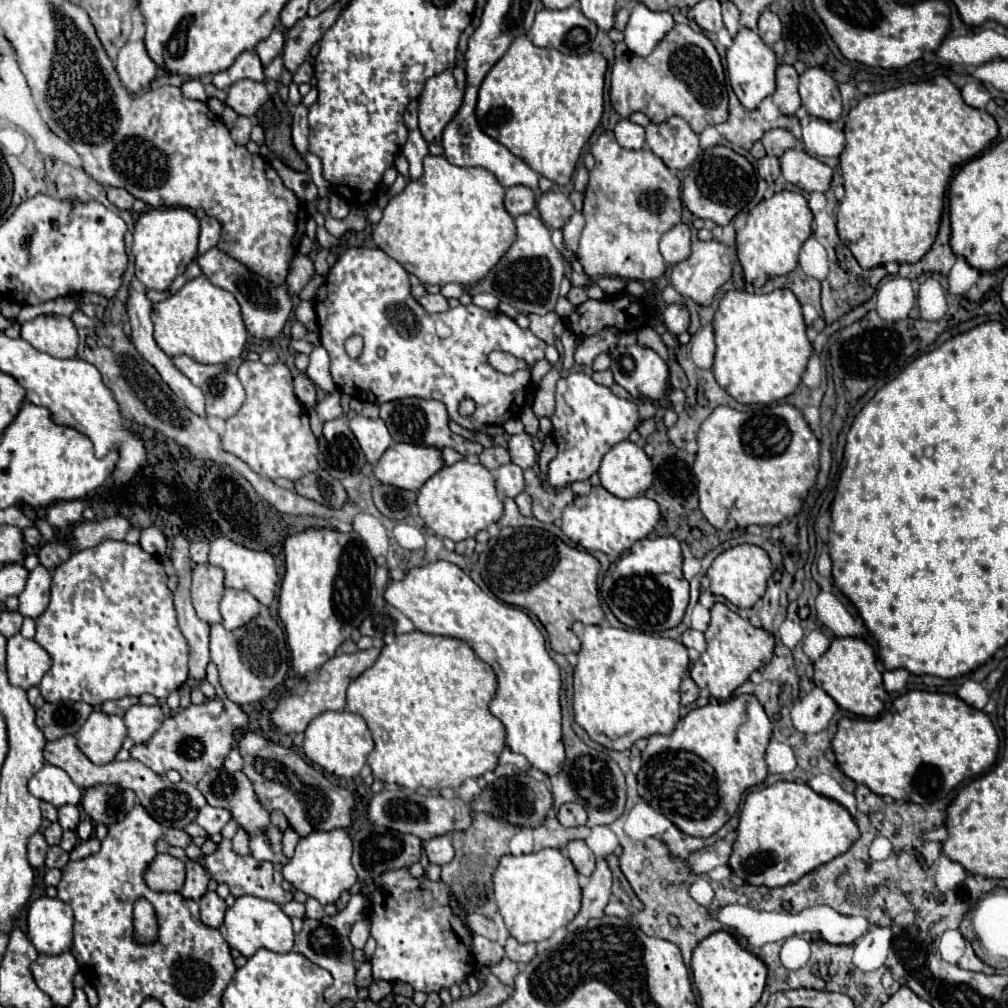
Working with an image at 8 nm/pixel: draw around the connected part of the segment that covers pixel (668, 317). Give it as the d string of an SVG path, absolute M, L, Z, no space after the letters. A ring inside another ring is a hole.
M671 304L663 312L663 322L671 334L683 334L689 328L689 310L681 304Z

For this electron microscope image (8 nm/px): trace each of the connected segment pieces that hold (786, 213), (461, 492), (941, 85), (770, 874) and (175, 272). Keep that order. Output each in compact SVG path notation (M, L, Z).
M779 192L769 200L759 202L747 218L747 224L737 230L737 258L743 266L745 282L763 286L773 276L783 276L795 270L803 242L811 236L813 214L807 200L797 192Z
M469 460L445 466L431 476L417 492L417 506L425 526L429 526L437 536L451 538L453 542L461 542L481 530L487 530L489 524L499 522L503 516L503 502L497 496L493 472L479 462Z
M938 76L929 81L918 83L910 83L895 88L895 90L887 90L881 94L871 94L871 96L863 96L859 100L859 104L855 108L851 108L847 124L843 128L845 138L847 138L847 146L841 152L839 160L841 160L841 172L843 172L843 186L845 186L845 198L839 206L839 220L837 220L837 232L839 238L843 238L843 242L849 246L851 254L857 258L857 262L863 268L875 268L875 266L883 266L887 262L919 262L929 248L933 246L935 238L937 238L937 230L941 224L941 214L943 214L943 202L945 202L945 190L949 184L949 178L953 176L953 166L959 166L961 162L979 156L979 152L984 151L997 138L999 128L997 122L991 114L981 112L973 106L967 106L959 94L959 88L955 84L951 84L951 80L946 76Z
M775 782L747 794L729 868L751 886L779 888L845 854L857 838L859 828L845 806L815 794L805 782Z
M161 208L147 210L139 216L133 230L133 254L135 254L135 276L145 288L165 292L171 282L185 272L185 268L197 256L199 220L187 208Z

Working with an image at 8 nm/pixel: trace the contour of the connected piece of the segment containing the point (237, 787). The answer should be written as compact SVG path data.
M225 768L213 770L213 772L209 772L209 774L203 776L203 780L197 784L197 788L201 790L201 794L207 798L207 802L211 806L229 810L229 814L233 816L233 820L247 832L247 836L249 836L249 848L251 848L251 856L253 858L267 860L267 862L281 862L281 864L287 862L287 858L285 858L285 854L281 850L283 848L281 846L283 832L277 826L271 824L269 812L261 806L251 780L243 772L231 774Z

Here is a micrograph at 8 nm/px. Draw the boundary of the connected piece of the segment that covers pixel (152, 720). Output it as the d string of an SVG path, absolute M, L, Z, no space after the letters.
M137 704L127 710L123 720L129 730L129 738L133 738L135 744L143 744L161 728L165 716L159 706Z

